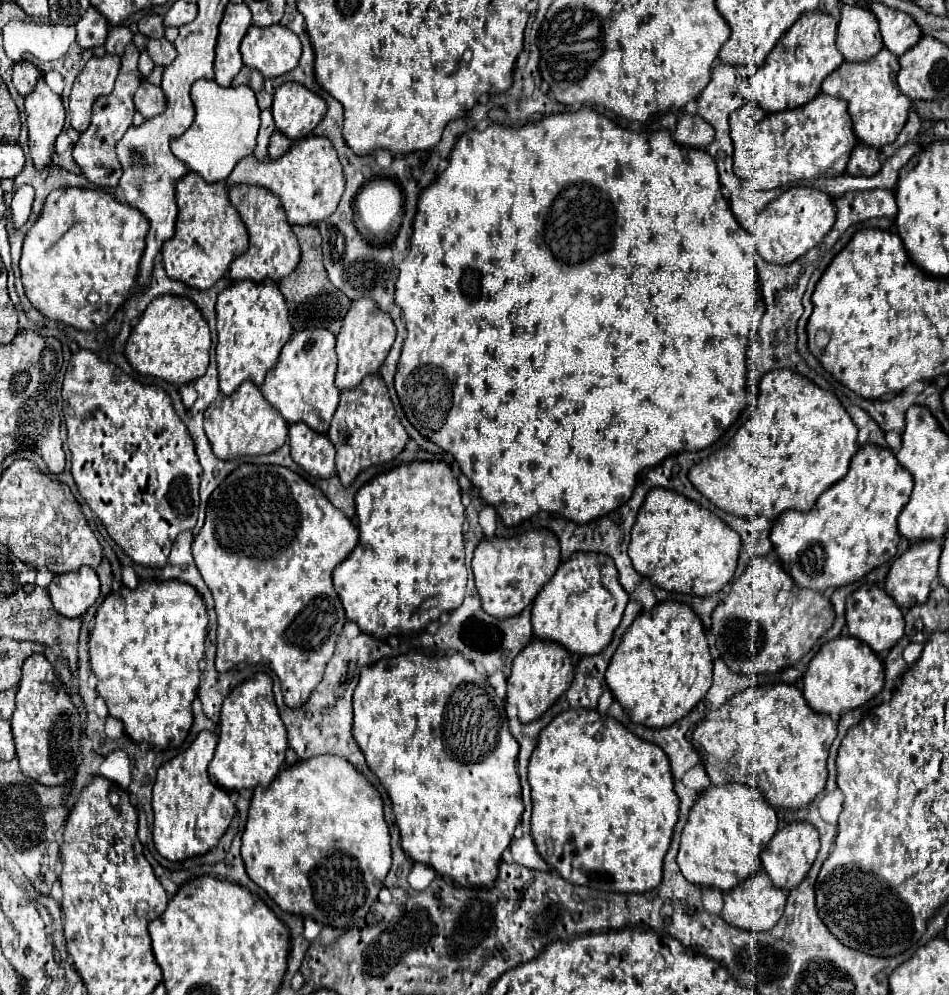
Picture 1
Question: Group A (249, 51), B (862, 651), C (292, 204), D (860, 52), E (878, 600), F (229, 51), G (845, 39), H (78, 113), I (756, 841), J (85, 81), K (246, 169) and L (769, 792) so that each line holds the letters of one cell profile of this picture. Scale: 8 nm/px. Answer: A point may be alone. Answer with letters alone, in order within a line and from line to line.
A
B
C K
D G
E
F
H J
I
L

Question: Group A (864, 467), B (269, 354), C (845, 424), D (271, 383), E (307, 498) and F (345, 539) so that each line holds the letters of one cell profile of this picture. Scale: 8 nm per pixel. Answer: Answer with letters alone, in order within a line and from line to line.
A
B
C
D
E F

